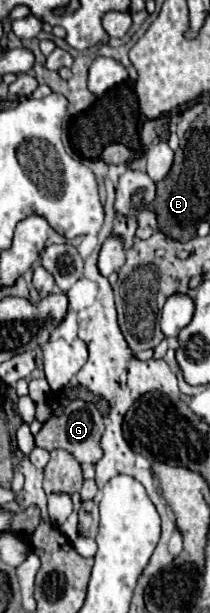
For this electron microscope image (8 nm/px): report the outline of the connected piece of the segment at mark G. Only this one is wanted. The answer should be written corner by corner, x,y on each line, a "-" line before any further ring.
74,399
62,415
58,417
50,417
40,433
36,435
36,445
46,449
46,451
54,451
54,449
66,449
70,451
82,465
84,463
96,463
102,457
102,447
100,447
100,439
104,435
104,423
102,423
102,415
96,409
94,403
86,403
82,399

